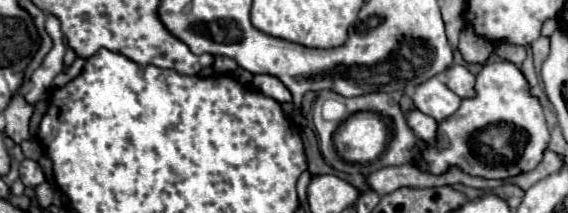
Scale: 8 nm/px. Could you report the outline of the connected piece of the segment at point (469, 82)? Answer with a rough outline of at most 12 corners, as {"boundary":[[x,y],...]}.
{"boundary":[[452,65],[444,71],[446,85],[460,97],[474,95],[474,75]]}

